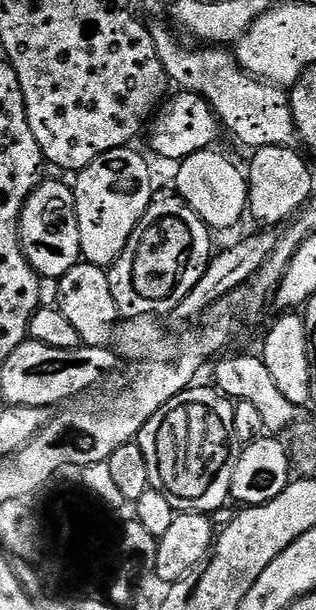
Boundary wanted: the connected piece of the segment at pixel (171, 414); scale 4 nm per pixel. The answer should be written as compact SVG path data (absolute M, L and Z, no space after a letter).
M215 387L187 388L182 394L170 398L150 422L140 431L138 443L142 454L146 454L146 467L150 469L150 487L158 490L170 501L170 506L181 512L202 512L213 514L224 503L229 503L232 491L230 478L234 478L234 466L238 455L234 447L234 404Z

